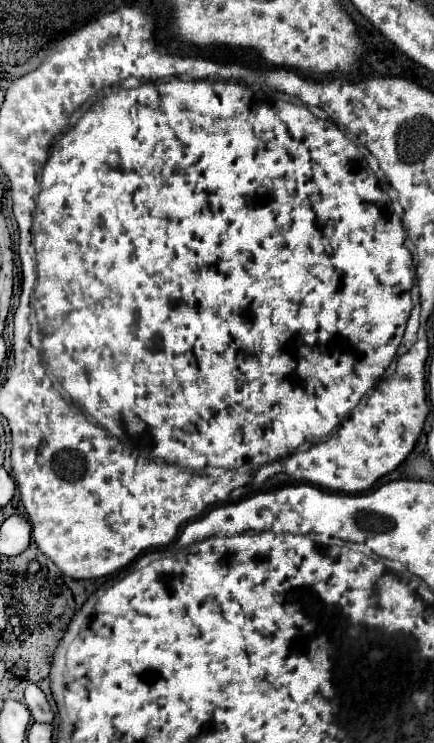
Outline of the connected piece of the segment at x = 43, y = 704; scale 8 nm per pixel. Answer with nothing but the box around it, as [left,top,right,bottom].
[26,684,54,724]

